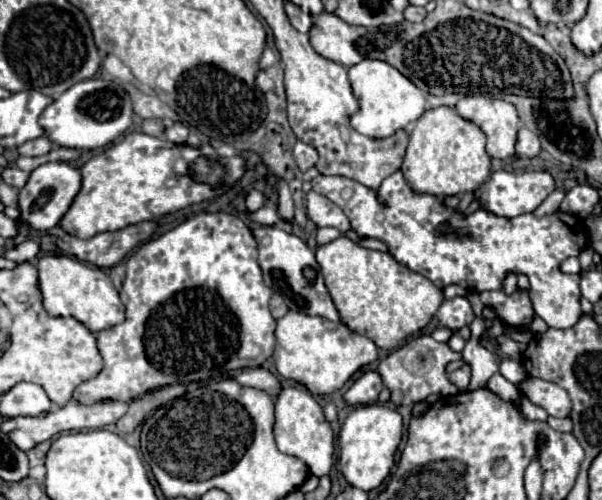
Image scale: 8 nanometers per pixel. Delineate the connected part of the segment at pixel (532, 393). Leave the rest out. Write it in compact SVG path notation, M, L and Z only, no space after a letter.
M527 377L517 385L519 393L527 397L533 405L543 407L551 417L567 417L569 415L569 395L565 389L561 389L557 383L537 379L537 377Z

